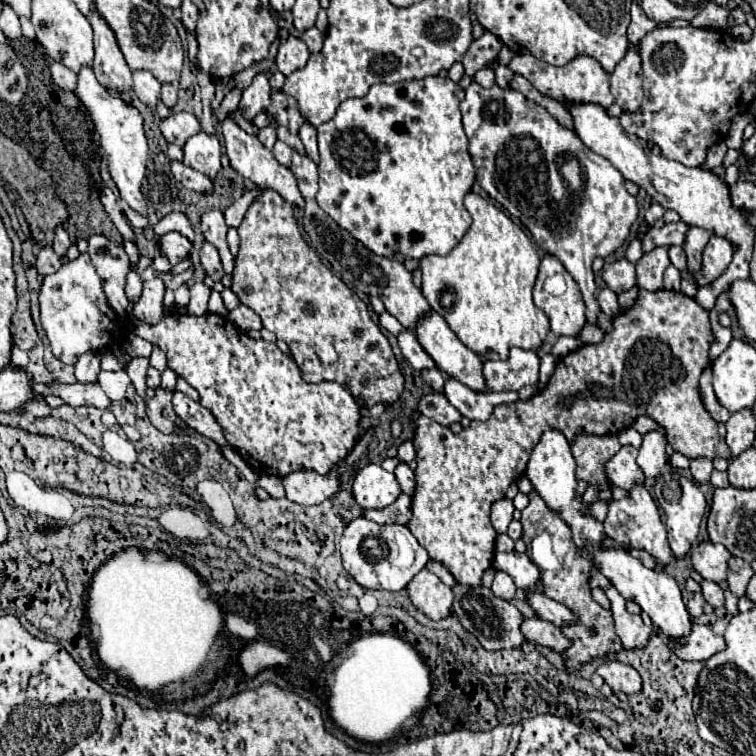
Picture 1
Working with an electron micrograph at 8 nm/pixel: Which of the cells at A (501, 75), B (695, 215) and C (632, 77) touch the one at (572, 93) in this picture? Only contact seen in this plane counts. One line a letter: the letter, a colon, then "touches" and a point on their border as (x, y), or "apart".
A: touches (512, 69)
B: touches (586, 103)
C: touches (610, 89)

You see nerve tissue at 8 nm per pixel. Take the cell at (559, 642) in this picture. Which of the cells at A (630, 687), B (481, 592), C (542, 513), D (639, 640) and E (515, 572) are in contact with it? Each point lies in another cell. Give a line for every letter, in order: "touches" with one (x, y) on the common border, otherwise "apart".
A: apart
B: touches (521, 630)
C: touches (566, 638)
D: apart
E: apart

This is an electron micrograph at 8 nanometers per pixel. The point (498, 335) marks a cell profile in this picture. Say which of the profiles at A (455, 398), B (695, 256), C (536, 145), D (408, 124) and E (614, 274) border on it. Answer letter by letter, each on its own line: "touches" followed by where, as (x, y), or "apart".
A: apart
B: apart
C: touches (514, 220)
D: touches (464, 233)
E: apart

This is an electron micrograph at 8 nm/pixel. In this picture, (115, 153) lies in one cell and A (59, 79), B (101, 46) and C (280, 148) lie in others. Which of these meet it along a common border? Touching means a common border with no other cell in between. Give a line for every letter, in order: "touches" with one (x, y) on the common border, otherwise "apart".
A: touches (76, 82)
B: touches (103, 84)
C: apart

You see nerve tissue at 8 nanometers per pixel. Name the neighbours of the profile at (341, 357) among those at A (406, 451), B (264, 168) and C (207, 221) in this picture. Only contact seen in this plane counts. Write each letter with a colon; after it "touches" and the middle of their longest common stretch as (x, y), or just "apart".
A: apart
B: touches (280, 195)
C: touches (233, 266)

